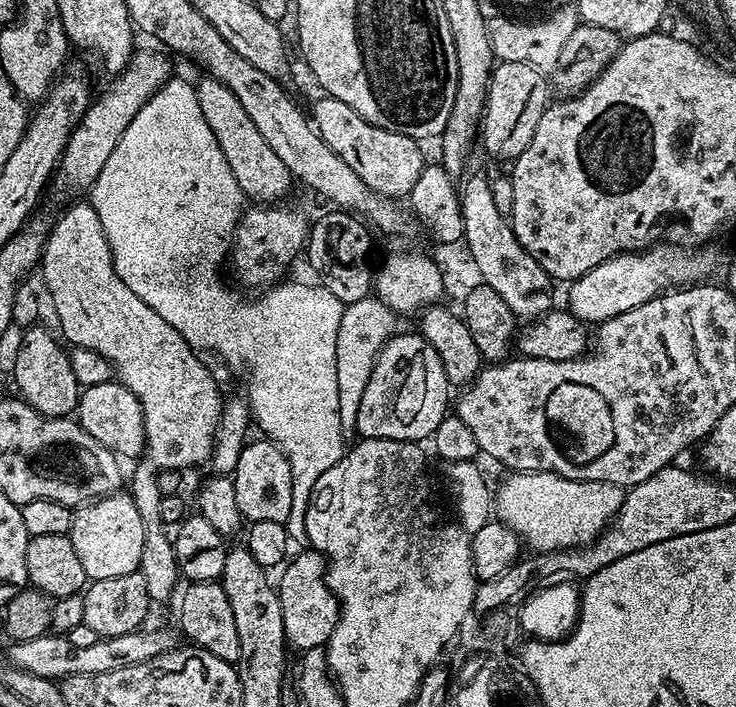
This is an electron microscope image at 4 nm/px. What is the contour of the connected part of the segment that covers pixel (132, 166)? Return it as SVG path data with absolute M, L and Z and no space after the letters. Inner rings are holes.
M169 78L153 94L150 102L146 102L146 106L142 110L138 110L134 122L130 122L130 126L126 126L122 138L118 138L118 146L114 146L114 154L110 154L110 158L106 158L106 166L102 166L102 174L98 174L98 178L92 183L90 203L102 222L102 230L108 239L118 278L122 278L122 282L126 282L126 286L130 286L130 290L134 290L134 294L138 294L138 298L142 298L142 302L146 302L146 306L150 306L150 310L154 310L154 314L162 314L162 318L166 318L166 322L170 322L170 326L174 326L174 330L178 330L182 334L182 338L186 338L186 342L191 348L197 350L205 348L208 352L217 352L238 375L244 376L245 382L248 383L246 401L255 427L260 427L264 431L261 433L267 439L273 440L290 462L292 501L290 502L290 518L286 525L288 539L292 542L296 542L296 540L304 542L308 539L306 510L312 497L314 482L318 482L318 478L322 478L322 474L326 474L326 470L330 470L330 466L337 464L344 457L346 451L346 439L342 434L342 426L339 425L338 381L335 365L338 326L342 321L346 306L338 298L334 298L334 294L330 294L330 290L319 286L311 288L308 284L288 284L289 282L280 282L261 291L257 295L260 297L250 301L249 304L236 304L235 298L228 293L227 286L220 281L220 267L226 264L229 259L232 238L236 234L236 227L240 225L241 216L246 211L246 197L238 186L238 182L232 179L230 166L224 163L224 155L218 146L218 138L214 138L214 130L210 130L210 122L206 122L206 118L202 118L202 106L198 106L195 87L191 83L187 84L184 80L176 79Z

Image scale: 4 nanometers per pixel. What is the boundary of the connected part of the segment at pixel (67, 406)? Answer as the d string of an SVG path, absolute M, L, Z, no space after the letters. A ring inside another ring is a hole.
M33 326L23 329L16 357L12 360L12 380L16 383L19 399L44 416L71 417L80 401L81 387L70 367L69 349L55 340L46 329Z

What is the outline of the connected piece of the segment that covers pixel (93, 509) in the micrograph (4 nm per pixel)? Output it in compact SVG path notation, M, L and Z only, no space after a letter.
M124 490L113 492L111 496L101 496L95 502L89 502L73 511L70 535L74 542L74 550L78 553L83 568L86 569L89 581L118 578L122 574L130 574L139 569L142 550L146 547L144 524L146 524L145 516L138 514L138 506L134 506L131 495Z

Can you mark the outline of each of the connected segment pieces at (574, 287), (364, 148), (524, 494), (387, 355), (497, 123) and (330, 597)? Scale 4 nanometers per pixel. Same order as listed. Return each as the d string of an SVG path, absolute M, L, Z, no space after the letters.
M657 242L639 252L621 252L571 281L567 285L567 311L585 325L599 326L602 321L626 314L626 310L634 310L634 306L642 306L642 302L650 302L669 289L691 286L707 277L704 275L708 272L708 260L702 253L668 243Z
M327 94L321 95L321 100L316 100L310 108L310 119L316 132L380 196L391 196L393 198L407 197L411 192L414 182L418 182L418 174L426 167L426 159L420 153L421 145L413 136L398 134L394 130L386 130L366 122L346 102L338 102L338 98Z
M512 472L504 480L504 485L494 492L494 512L500 523L516 531L525 545L537 553L562 552L566 548L578 548L595 540L608 526L608 521L616 514L622 499L622 489L610 482L590 482L571 480L553 472Z
M419 331L400 334L389 337L373 363L373 372L358 408L357 437L424 442L438 430L438 422L442 422L449 411L450 385L438 350L434 350Z
M501 60L493 67L478 136L494 159L514 162L530 146L530 138L534 138L534 130L538 130L538 122L550 103L548 92L550 96L549 77L534 66L526 66L526 62Z
M315 550L307 551L298 553L296 557L293 555L279 573L280 584L278 580L284 639L291 647L293 644L299 650L325 647L334 634L334 626L338 626L340 617L340 604L328 588L325 559Z

